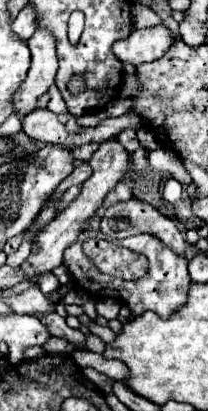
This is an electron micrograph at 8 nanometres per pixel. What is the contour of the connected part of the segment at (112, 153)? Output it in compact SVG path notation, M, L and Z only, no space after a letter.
M106 140L100 144L100 148L94 152L94 156L90 158L90 166L94 168L92 176L82 184L82 192L80 196L68 206L68 210L60 212L40 234L38 234L38 242L36 242L36 250L32 250L30 258L26 260L28 264L32 264L36 268L36 274L44 274L54 270L56 266L62 264L62 254L64 250L78 240L78 236L82 234L82 226L88 222L88 218L98 210L98 206L102 204L104 196L118 184L118 180L126 174L128 170L128 160L130 154L116 142L116 140Z

